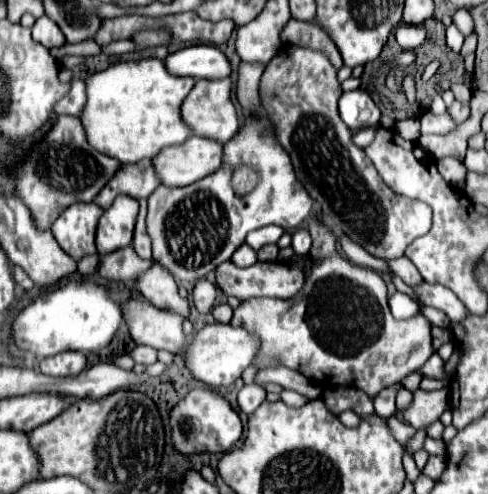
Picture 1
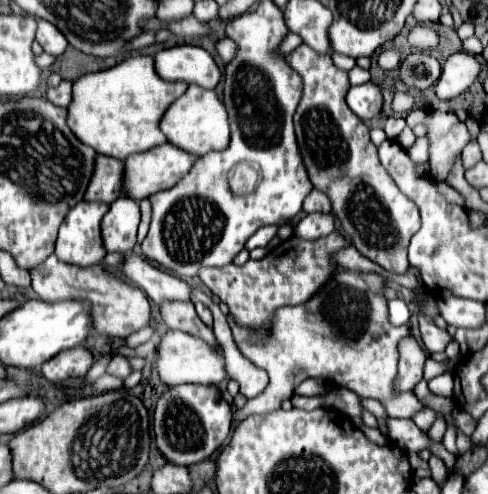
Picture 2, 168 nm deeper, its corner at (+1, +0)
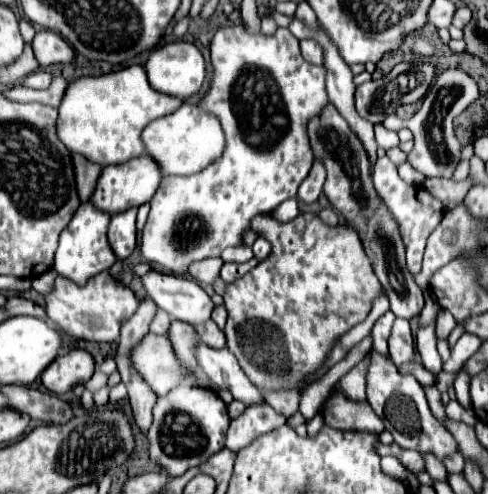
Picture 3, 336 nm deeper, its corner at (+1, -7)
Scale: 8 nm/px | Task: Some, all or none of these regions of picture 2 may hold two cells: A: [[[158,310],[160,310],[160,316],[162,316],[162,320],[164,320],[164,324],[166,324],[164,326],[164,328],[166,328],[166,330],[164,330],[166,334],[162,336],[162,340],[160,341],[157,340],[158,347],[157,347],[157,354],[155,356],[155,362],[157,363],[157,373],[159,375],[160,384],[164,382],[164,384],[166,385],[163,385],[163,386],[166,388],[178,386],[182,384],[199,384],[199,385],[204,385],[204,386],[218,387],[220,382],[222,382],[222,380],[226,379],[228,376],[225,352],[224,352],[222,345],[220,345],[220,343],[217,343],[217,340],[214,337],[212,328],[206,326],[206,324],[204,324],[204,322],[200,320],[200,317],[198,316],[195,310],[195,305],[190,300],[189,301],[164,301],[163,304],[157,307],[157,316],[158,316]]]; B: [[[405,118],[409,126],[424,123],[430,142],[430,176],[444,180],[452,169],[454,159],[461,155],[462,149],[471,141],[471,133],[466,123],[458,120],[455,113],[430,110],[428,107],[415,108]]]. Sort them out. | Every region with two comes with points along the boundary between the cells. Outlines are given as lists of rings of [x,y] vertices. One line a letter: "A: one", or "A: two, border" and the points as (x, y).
A: two, border (166, 329), (188, 331), (205, 339), (210, 344), (216, 343)
B: one

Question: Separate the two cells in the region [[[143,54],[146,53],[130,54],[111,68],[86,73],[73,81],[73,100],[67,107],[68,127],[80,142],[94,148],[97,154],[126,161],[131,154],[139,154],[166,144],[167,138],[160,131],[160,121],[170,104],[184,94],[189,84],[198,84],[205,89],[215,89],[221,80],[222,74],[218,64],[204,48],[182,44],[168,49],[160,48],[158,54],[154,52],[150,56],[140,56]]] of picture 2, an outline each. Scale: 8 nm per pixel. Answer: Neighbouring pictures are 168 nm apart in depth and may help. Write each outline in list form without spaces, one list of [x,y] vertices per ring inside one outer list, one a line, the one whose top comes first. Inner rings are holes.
[[[189,44],[176,45],[172,48],[160,48],[158,54],[154,52],[156,72],[164,80],[170,82],[186,82],[187,84],[198,84],[205,89],[215,89],[222,76],[218,64],[204,48],[191,46]]]
[[[146,53],[130,54],[111,68],[86,73],[73,81],[73,100],[67,107],[68,127],[97,154],[126,161],[131,154],[166,144],[160,121],[189,84],[162,79],[156,72],[154,54],[140,56],[143,54]]]

